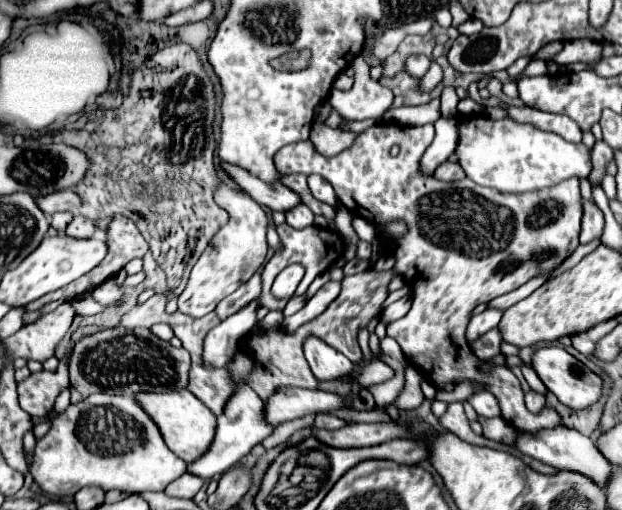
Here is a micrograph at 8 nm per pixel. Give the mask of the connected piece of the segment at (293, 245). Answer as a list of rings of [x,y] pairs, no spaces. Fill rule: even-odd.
[[[279,224],[277,226],[277,234],[281,238],[283,250],[277,252],[277,254],[273,254],[273,258],[265,264],[265,268],[261,272],[261,276],[263,276],[263,290],[261,290],[259,302],[261,302],[261,306],[265,306],[269,310],[283,310],[285,304],[287,304],[287,300],[277,300],[277,298],[271,296],[271,284],[273,284],[275,276],[283,268],[287,268],[289,264],[301,264],[301,266],[305,266],[305,276],[303,276],[301,284],[297,286],[297,292],[295,292],[295,294],[305,294],[307,288],[309,288],[309,284],[315,280],[315,276],[319,276],[321,272],[325,272],[327,266],[343,254],[343,240],[341,240],[341,236],[335,236],[333,232],[323,230],[323,228],[309,226],[305,230],[293,230],[289,224]],[[335,248],[337,248],[337,254],[335,254]]]

